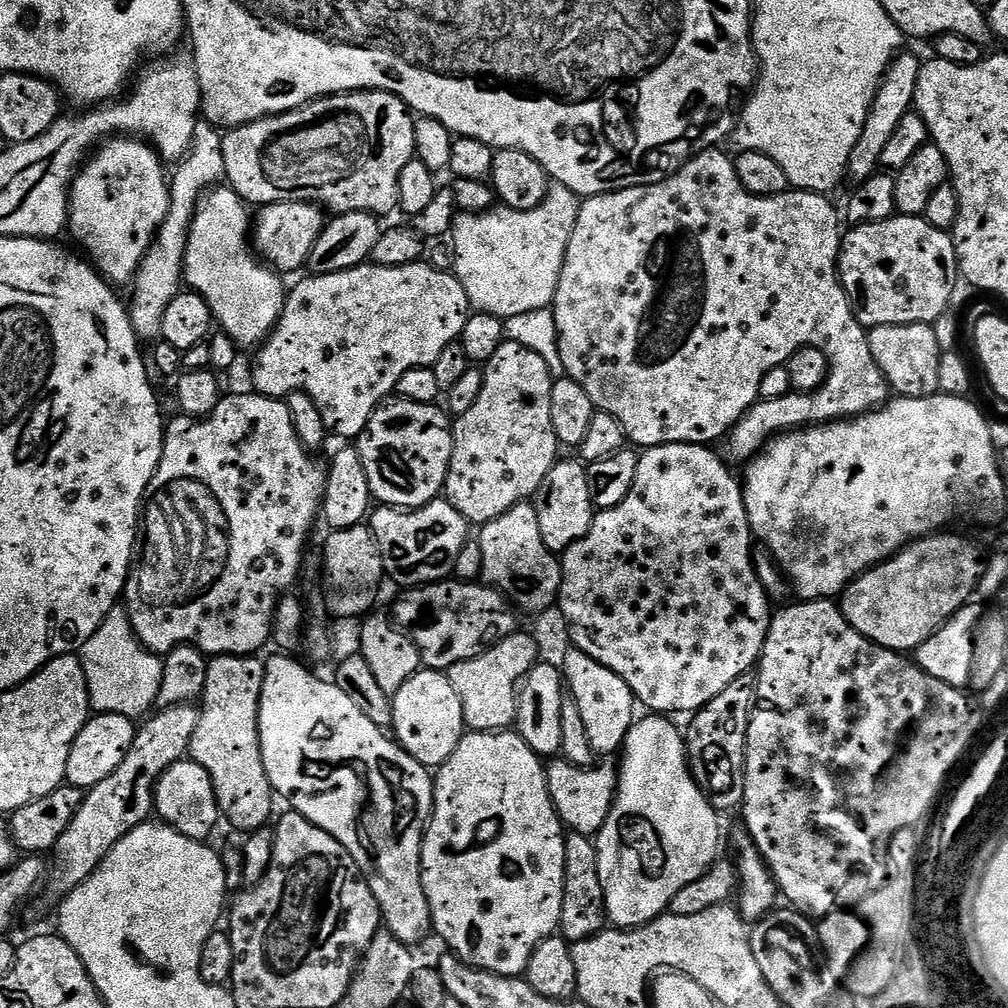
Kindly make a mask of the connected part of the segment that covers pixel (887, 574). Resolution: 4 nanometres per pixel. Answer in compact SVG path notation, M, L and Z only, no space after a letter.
M937 534L922 536L901 548L889 560L884 560L874 568L856 577L839 597L840 613L866 638L891 652L901 654L915 653L926 638L930 638L959 608L973 599L980 587L980 575L984 572L985 561L980 560L980 552L964 536Z

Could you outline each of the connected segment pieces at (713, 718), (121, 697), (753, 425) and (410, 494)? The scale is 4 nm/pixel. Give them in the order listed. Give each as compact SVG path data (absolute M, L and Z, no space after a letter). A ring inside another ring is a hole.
M740 676L730 682L730 686L726 686L718 698L706 702L704 708L699 708L691 717L692 725L686 728L688 769L717 813L725 814L731 808L739 809L743 805L746 742L752 709L757 700L753 677Z
M123 607L112 608L110 614L106 614L102 626L98 626L96 633L84 644L82 651L79 653L79 658L86 674L88 703L93 713L109 712L110 714L140 718L155 705L158 686L162 686L164 661L157 653L148 651L140 643L139 638L134 634L127 611Z
M719 147L707 148L702 154L698 154L690 162L686 162L686 166L682 166L676 172L675 176L666 178L662 182L657 184L647 184L646 186L634 186L633 188L623 188L617 192L607 192L606 194L598 194L597 196L589 196L580 205L580 213L578 214L578 220L574 225L574 230L570 236L569 245L566 246L565 260L562 262L561 277L558 278L557 292L554 294L553 302L550 307L554 316L554 322L557 323L557 346L561 352L562 365L567 372L567 379L578 382L578 386L582 386L582 390L586 390L586 395L589 396L590 402L596 407L598 412L605 412L606 414L614 414L614 418L618 418L618 422L622 422L622 430L628 435L629 441L637 449L643 450L645 448L653 448L660 444L698 444L698 443L711 443L712 440L718 439L724 435L734 422L740 419L746 412L746 410L755 402L756 405L741 418L736 424L736 429L728 436L728 456L727 459L731 461L733 465L740 464L739 466L747 465L748 461L752 457L758 455L765 444L772 439L773 436L779 436L781 432L790 432L793 430L803 430L809 426L815 426L817 424L831 424L834 420L846 420L849 418L855 418L862 412L870 412L874 408L879 408L888 403L890 399L890 389L886 378L882 374L882 370L878 370L878 362L874 362L874 354L870 354L870 342L868 341L868 332L863 326L861 326L856 320L856 316L852 313L852 308L848 305L848 295L844 292L844 287L840 285L840 273L838 271L838 265L840 262L840 241L842 239L842 227L840 228L840 220L842 224L842 216L836 213L836 208L831 204L827 195L819 192L802 192L799 190L789 190L778 194L777 196L755 196L750 194L746 190L746 186L742 186L742 182L738 178L736 173L736 166L733 157L727 156L726 153L720 152ZM804 347L808 348L821 348L823 352L828 355L829 361L836 362L836 360L844 360L841 364L833 363L828 369L828 381L824 383L822 388L817 388L815 392L797 392L793 391L787 396L782 398L774 398L773 400L765 400L763 402L757 402L759 399L760 386L762 378L772 368L783 367L789 358L795 354L798 349Z
M399 398L377 408L358 438L362 466L366 469L366 482L370 482L373 501L390 508L411 510L426 506L443 493L452 457L452 424L449 417L438 409L436 404L419 404Z

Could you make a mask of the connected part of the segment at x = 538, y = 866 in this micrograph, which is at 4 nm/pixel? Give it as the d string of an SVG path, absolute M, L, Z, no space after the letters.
M515 730L498 732L465 731L464 737L454 746L454 754L446 758L446 762L435 769L432 786L432 815L424 830L424 841L420 847L420 873L422 886L426 890L426 902L430 906L432 927L435 935L440 935L449 944L451 955L458 957L463 964L472 968L481 968L499 976L523 977L526 966L530 962L530 954L536 947L559 929L562 918L562 890L564 889L564 837L566 829L560 822L560 815L550 798L550 790L546 782L546 764L536 755L530 746Z

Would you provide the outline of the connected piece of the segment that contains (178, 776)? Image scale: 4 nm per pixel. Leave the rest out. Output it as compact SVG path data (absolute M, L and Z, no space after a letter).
M191 758L174 762L174 766L160 775L152 795L152 803L155 815L163 823L191 840L207 841L207 836L215 830L216 823L221 823L222 820L214 794L214 782L210 782L210 774L206 774L206 770L202 770L202 766L198 766L198 762Z

